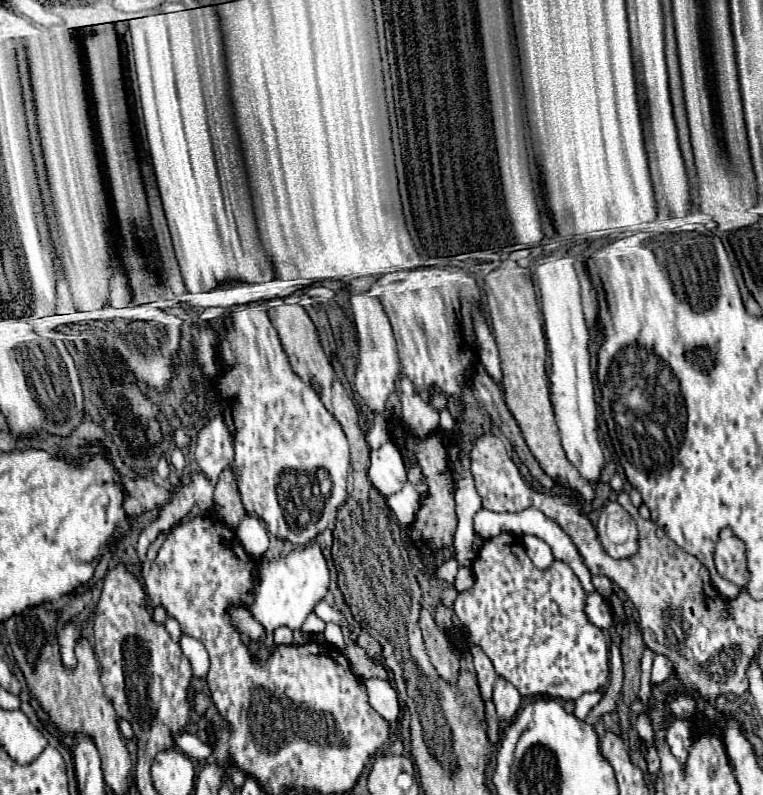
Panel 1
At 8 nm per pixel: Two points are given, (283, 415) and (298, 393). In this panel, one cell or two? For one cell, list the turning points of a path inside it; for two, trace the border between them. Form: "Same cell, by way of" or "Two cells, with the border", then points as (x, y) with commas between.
Same cell, by way of (291, 405)

